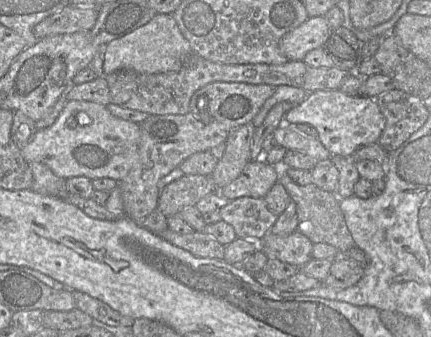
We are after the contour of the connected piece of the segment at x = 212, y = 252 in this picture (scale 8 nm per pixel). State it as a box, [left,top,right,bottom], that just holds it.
[160,228,224,259]

